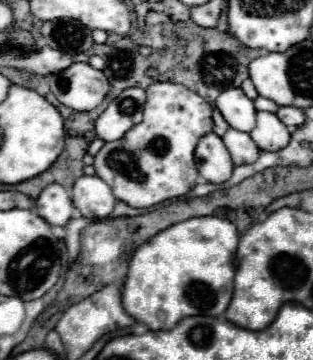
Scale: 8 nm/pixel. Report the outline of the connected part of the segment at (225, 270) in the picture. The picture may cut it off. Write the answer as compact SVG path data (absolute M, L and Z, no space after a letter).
M190 218L138 246L122 286L124 310L150 330L170 330L186 316L222 316L232 300L238 232L230 220Z

